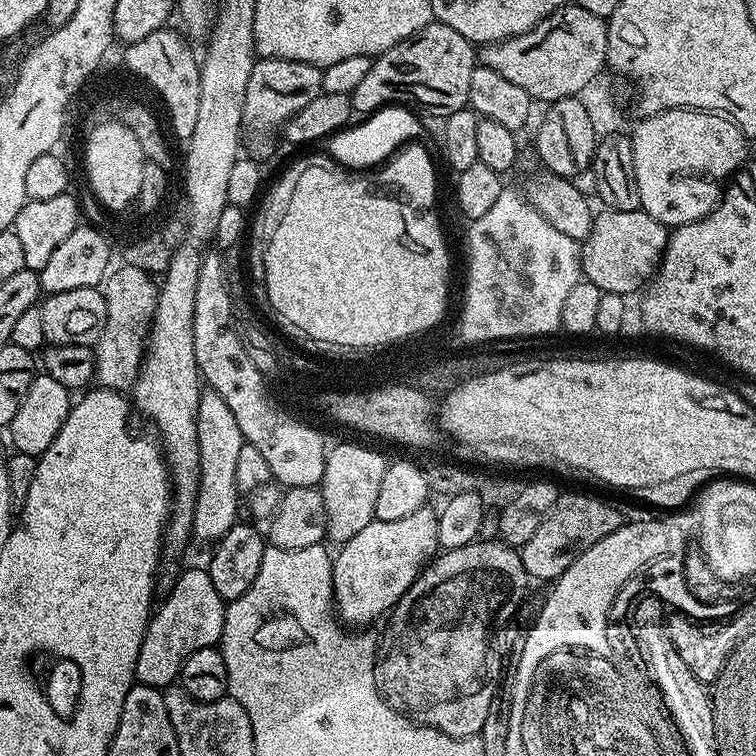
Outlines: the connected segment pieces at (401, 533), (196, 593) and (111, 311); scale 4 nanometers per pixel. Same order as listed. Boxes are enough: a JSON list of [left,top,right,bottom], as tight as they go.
[[332,506,437,626],[135,567,226,690],[94,264,158,390]]

